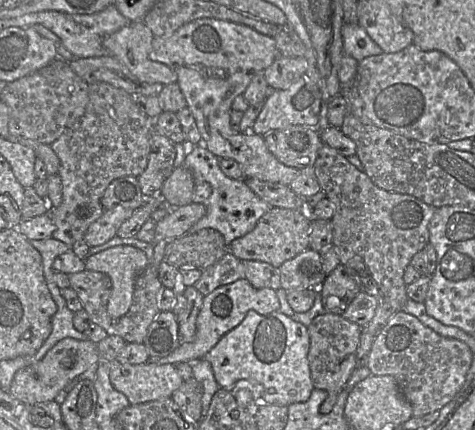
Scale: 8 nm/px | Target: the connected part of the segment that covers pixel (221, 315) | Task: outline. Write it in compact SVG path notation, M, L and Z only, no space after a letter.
M239 279L233 283L223 285L204 295L203 305L197 316L196 334L194 340L181 344L166 357L152 358L147 362L158 364L177 364L179 362L193 363L205 358L206 354L218 343L218 341L230 330L238 326L250 310L260 314L270 314L279 311L280 301L276 290L272 288L256 288L246 279Z

